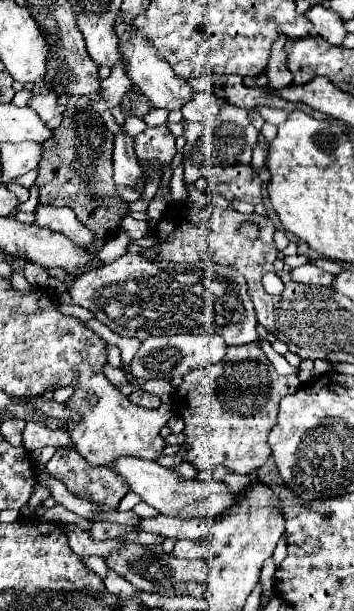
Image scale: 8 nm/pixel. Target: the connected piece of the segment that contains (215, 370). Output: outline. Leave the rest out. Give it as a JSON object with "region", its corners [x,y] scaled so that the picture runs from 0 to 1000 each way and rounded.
{"region":[[[726,561],[641,568],[641,578],[619,594],[602,594],[579,604],[528,610],[517,617],[517,627],[500,633],[494,653],[489,653],[494,673],[523,689],[517,709],[528,712],[523,728],[534,735],[528,748],[523,748],[528,758],[540,758],[551,764],[551,771],[573,771],[573,768],[590,768],[590,764],[624,758],[681,777],[703,777],[703,774],[726,771],[732,764],[743,764],[766,745],[754,715],[760,715],[771,696],[782,696],[788,656],[805,646],[833,643],[845,633],[850,633],[850,624],[839,620],[839,614],[833,610],[811,614],[811,617],[788,614]]]}

